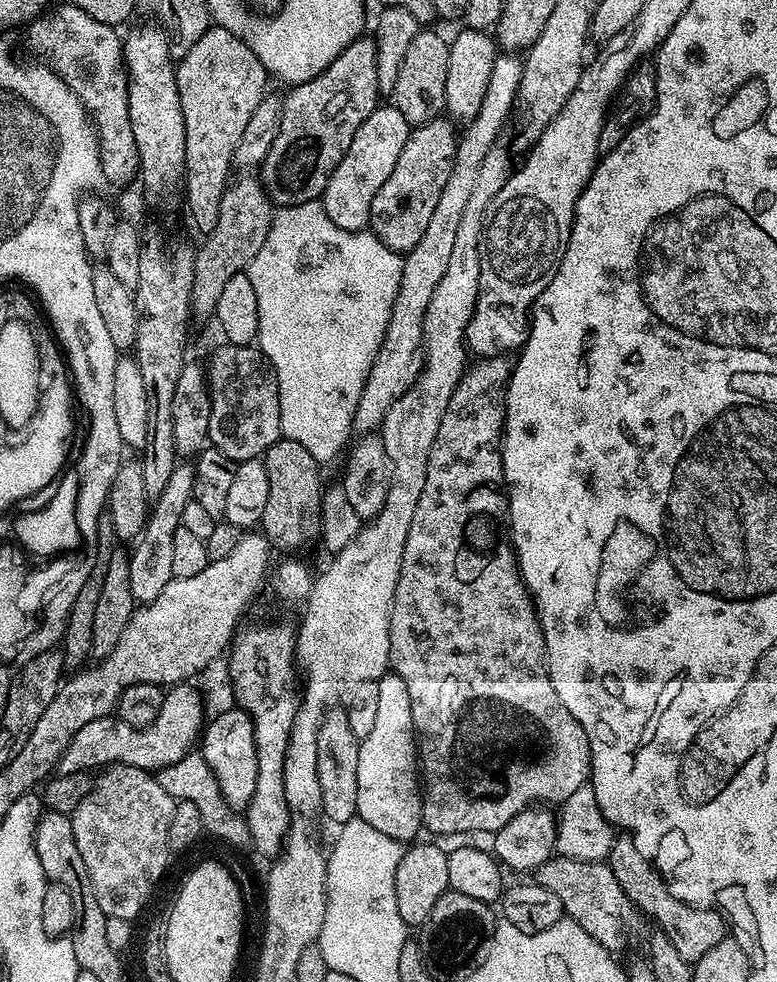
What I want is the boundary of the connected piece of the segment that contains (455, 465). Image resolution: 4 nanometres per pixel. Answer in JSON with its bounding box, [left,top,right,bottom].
[388,355,592,837]

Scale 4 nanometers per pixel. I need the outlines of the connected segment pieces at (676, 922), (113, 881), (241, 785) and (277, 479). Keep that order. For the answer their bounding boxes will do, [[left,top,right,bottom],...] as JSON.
[[606,834,726,962],[70,764,176,919],[198,706,258,813],[259,438,321,548]]

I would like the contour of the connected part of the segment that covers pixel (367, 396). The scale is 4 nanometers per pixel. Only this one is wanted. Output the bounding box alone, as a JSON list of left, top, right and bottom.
[353,55,524,433]

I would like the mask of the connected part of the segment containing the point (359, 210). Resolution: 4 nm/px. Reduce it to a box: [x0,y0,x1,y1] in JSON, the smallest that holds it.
[322,106,410,232]

